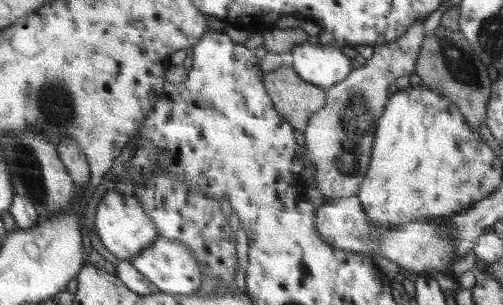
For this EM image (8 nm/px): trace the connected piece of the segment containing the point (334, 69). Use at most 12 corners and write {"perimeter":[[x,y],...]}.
{"perimeter":[[306,41],[286,57],[324,89],[347,80],[352,60],[336,45]]}

